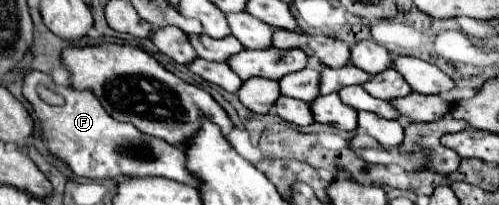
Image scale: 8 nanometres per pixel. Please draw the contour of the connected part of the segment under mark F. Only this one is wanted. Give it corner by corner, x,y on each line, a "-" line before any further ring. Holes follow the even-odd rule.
30,71
24,77
24,97
34,105
34,111
42,123
44,139
48,149
66,161
66,165
80,177
90,179
120,179
120,177
166,177
192,187
200,187
200,177
192,175
186,167
186,151
172,147
170,143
144,135
132,123
122,123
112,119
102,103
90,91
76,91
58,87
50,75
40,71
-
38,87
48,87
64,97
64,105
48,105
40,99

